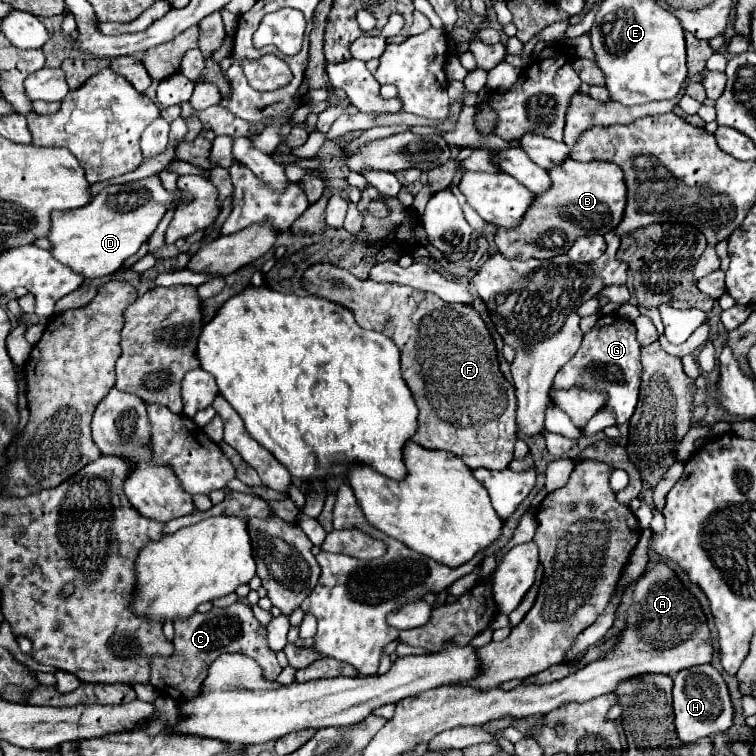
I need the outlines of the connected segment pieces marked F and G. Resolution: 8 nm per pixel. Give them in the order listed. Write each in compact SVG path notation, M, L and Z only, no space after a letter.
M314 264L310 266L304 276L302 276L302 286L304 290L308 290L310 294L314 296L322 296L322 298L328 298L330 302L336 302L344 308L348 308L354 316L356 316L356 322L366 328L366 330L376 330L376 332L382 332L386 334L388 338L394 340L394 344L398 346L400 350L400 362L402 362L402 378L404 382L408 384L410 392L412 392L412 398L418 406L418 428L412 436L412 442L424 446L424 448L430 448L430 450L448 450L452 454L456 454L458 458L464 460L466 466L470 468L490 468L490 470L502 470L510 464L512 460L512 452L514 452L514 440L516 440L516 396L514 396L514 388L512 384L506 382L506 378L502 376L500 368L498 368L498 358L496 358L496 348L494 348L494 342L486 330L486 324L482 322L480 314L466 306L466 304L448 304L444 300L440 300L436 294L428 294L428 292L420 292L420 290L414 290L414 288L408 288L408 286L400 286L400 284L382 284L382 282L374 282L374 280L360 280L356 278L354 274L346 272L346 270L340 270L332 264Z
M608 314L602 316L588 334L584 334L580 350L572 356L572 360L568 360L558 370L550 390L552 392L570 390L574 386L594 392L604 392L606 402L602 410L612 410L616 414L618 426L630 420L638 400L638 386L640 386L640 352L638 352L636 328L630 320Z

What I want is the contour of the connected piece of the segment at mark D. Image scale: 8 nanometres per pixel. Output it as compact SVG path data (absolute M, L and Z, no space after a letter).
M158 176L108 186L82 208L52 212L52 226L48 232L48 240L52 244L50 254L60 264L68 266L76 274L84 274L84 278L90 280L114 274L118 268L122 268L124 260L134 256L148 240L166 210L172 204L180 204L184 200L186 198L180 192L176 196L168 194L162 188Z

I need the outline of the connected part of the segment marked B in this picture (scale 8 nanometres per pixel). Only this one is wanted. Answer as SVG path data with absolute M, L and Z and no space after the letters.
M572 158L562 160L548 170L552 186L550 190L534 196L526 214L514 228L498 228L494 242L500 254L508 258L552 258L566 254L572 242L586 234L606 234L616 228L622 220L626 204L626 186L624 176L616 164L610 162L578 162Z

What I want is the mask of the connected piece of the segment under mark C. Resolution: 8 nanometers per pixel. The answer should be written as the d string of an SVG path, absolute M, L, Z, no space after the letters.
M236 602L228 608L212 608L210 612L204 614L196 612L196 616L190 616L188 620L176 620L174 630L176 630L176 636L172 640L174 654L164 660L152 660L150 684L156 686L162 694L174 698L176 702L196 696L208 670L208 664L216 660L216 656L220 656L222 652L244 652L252 656L262 666L264 676L268 680L276 680L278 674L282 672L276 654L268 646L266 628L254 618L252 608L244 602Z

